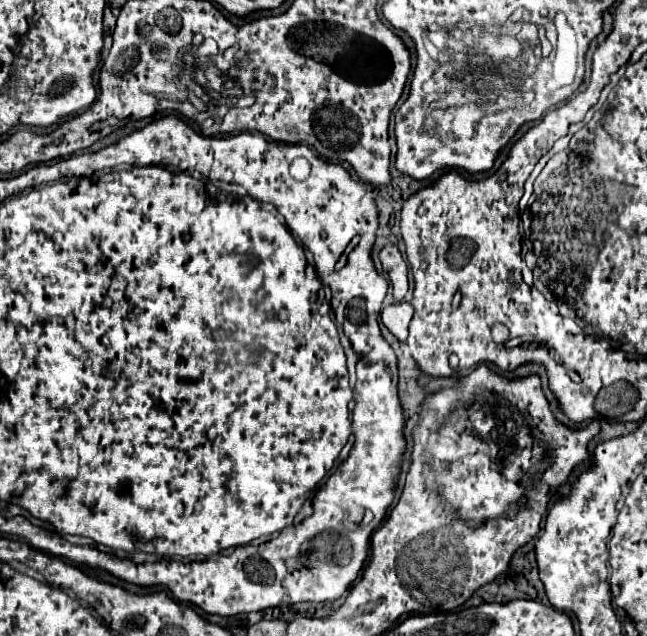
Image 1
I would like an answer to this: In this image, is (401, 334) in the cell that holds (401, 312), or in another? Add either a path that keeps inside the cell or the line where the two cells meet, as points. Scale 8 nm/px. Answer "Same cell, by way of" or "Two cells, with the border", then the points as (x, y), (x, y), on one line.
Same cell, by way of (398, 323)

